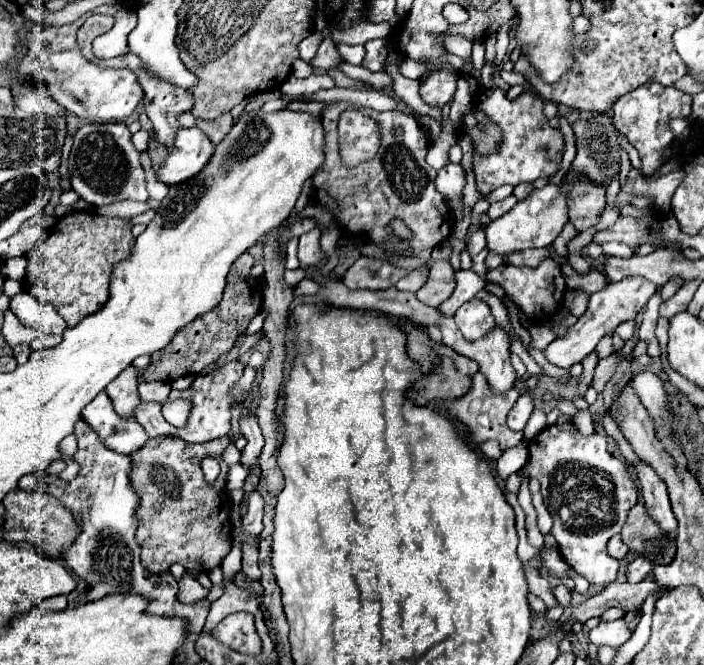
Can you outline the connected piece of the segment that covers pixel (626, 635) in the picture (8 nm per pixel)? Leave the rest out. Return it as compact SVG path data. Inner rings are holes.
M602 621L598 627L590 631L590 643L598 645L610 645L620 647L630 639L630 629L626 621Z

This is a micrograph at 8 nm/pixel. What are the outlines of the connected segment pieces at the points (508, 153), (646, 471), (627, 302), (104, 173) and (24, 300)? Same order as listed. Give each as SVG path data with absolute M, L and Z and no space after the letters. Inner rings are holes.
M488 89L480 97L480 107L486 115L494 119L504 131L502 145L494 155L480 157L474 155L474 173L476 173L476 187L480 193L490 193L500 185L518 185L522 181L534 181L538 177L550 177L560 169L562 153L564 153L564 139L562 133L550 127L546 115L542 113L542 99L536 93L524 91L516 101L508 101L502 89Z
M644 461L636 465L636 475L642 485L642 497L644 497L644 505L650 519L654 519L670 539L676 539L678 527L676 527L676 517L670 507L666 485L662 485L662 479L658 479L654 469L646 465Z
M626 277L618 283L608 285L608 289L602 289L594 295L590 295L590 303L586 313L578 319L578 323L574 327L568 329L566 337L562 339L554 339L546 349L544 355L552 365L570 369L574 363L580 363L588 353L592 353L598 345L598 341L606 335L612 335L614 329L628 319L634 319L638 315L638 311L646 305L646 301L650 299L650 295L656 291L658 287L654 283L650 283L644 277Z
M88 123L74 135L74 145L68 157L68 175L72 189L88 203L102 207L122 199L148 201L146 175L140 165L140 153L130 141L130 131L124 123Z
M26 291L12 297L10 311L16 313L16 317L24 325L34 327L40 333L64 333L64 329L66 329L64 319L56 313L56 309L52 305L38 303L38 299Z

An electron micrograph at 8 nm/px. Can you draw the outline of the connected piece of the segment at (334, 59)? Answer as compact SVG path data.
M328 37L326 41L322 41L322 43L320 43L320 49L318 49L316 57L310 61L310 67L314 67L314 69L318 69L318 67L330 69L330 67L336 67L340 59L342 59L342 57L338 55L334 41Z

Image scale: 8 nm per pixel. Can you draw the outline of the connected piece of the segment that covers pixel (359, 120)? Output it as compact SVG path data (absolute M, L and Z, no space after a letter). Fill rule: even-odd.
M344 111L340 115L340 157L346 167L356 167L376 155L380 149L380 127L374 119L360 111Z

